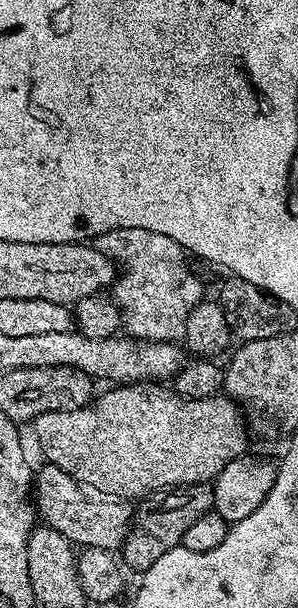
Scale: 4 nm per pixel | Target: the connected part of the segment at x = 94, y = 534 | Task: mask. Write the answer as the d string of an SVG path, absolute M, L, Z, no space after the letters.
M42 464L39 470L37 467L32 482L32 498L41 521L63 534L75 547L91 546L111 552L121 551L122 541L130 531L132 521L129 501L91 492L75 478L68 476L68 472L49 464Z

